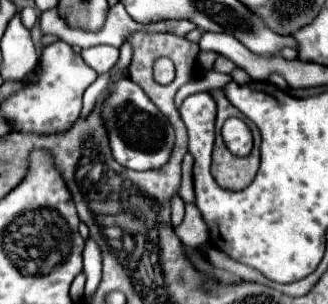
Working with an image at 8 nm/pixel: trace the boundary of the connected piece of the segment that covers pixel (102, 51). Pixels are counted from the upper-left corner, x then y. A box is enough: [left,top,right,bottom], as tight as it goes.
[81,45,119,75]

